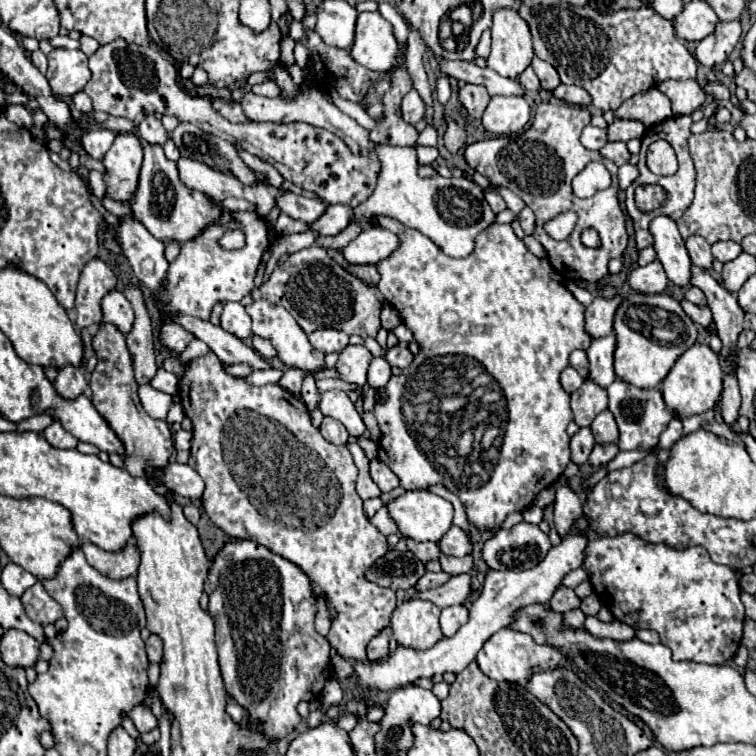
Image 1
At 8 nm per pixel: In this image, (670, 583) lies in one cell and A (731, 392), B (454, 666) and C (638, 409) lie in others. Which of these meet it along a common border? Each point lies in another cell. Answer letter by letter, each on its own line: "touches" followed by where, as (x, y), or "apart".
A: apart
B: touches (584, 549)
C: apart

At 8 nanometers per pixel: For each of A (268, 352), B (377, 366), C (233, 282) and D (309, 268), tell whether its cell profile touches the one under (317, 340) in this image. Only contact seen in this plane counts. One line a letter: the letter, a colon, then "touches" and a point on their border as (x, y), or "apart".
A: apart
B: apart
C: apart
D: touches (330, 327)

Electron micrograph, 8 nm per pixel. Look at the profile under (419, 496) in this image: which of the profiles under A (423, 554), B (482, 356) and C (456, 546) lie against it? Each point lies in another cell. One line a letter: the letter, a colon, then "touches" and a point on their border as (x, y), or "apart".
A: touches (420, 541)
B: touches (417, 488)
C: touches (443, 534)

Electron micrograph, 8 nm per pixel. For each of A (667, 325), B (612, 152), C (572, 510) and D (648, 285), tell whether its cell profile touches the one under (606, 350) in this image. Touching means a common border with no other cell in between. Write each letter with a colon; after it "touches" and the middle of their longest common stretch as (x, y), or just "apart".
A: touches (613, 355)
B: apart
C: apart
D: apart

